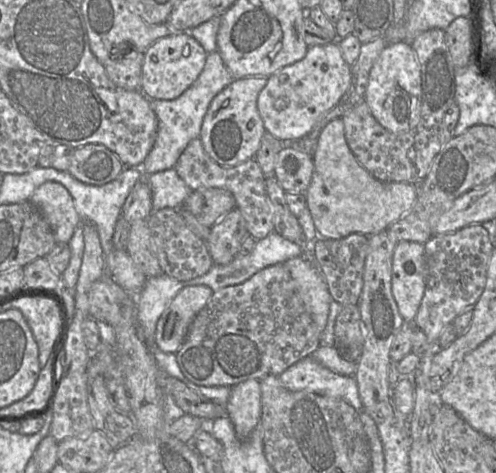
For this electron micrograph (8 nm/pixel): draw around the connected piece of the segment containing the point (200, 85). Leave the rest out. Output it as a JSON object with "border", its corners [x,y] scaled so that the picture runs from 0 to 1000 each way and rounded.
{"border":[[[433,108],[417,116],[407,152],[361,205],[351,211],[302,211],[304,228],[317,249],[317,277],[308,311],[284,351],[290,370],[353,353],[377,307],[389,294],[401,292],[407,258],[427,209],[470,169],[442,110]]]}

